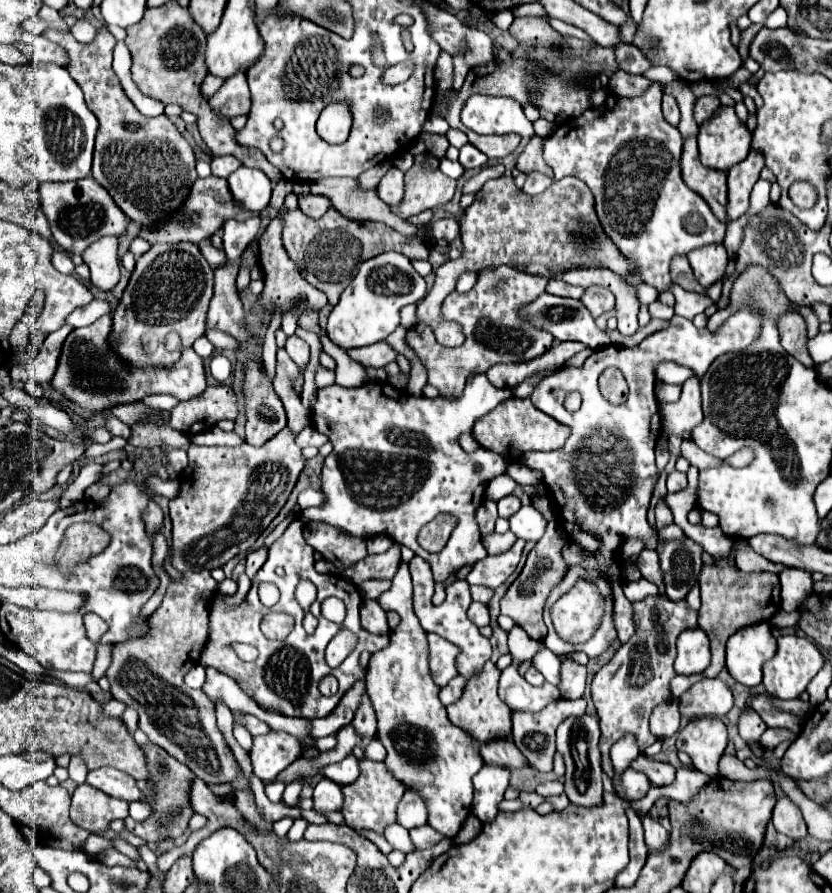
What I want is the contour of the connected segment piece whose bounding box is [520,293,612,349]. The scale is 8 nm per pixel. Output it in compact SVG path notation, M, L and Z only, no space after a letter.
M542 293L534 303L526 305L522 311L522 317L528 319L532 325L546 329L548 333L552 333L558 341L580 341L590 349L598 349L598 347L606 347L610 345L610 337L608 331L602 331L596 327L594 317L590 315L590 311L586 309L586 305L582 301L576 299L566 299L566 297L554 297L550 293Z

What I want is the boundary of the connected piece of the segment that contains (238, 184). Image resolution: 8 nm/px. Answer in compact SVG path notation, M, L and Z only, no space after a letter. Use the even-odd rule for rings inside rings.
M240 167L228 177L228 185L236 203L240 203L244 209L262 211L270 203L272 183L260 169Z

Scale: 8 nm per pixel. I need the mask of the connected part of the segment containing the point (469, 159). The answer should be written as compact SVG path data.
M466 143L466 145L460 149L460 159L458 159L458 161L462 163L464 169L480 169L482 165L486 165L488 157L486 157L482 151L478 151L474 145Z

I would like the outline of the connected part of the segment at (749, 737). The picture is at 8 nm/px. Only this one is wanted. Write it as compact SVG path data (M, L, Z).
M746 707L738 717L738 733L746 743L754 743L760 739L760 735L766 731L766 723L760 719L760 715Z

